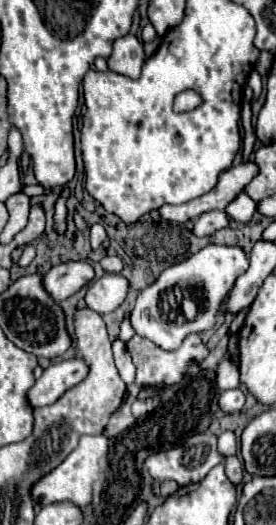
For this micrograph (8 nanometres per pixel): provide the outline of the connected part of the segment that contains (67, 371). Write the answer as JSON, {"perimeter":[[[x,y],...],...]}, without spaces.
{"perimeter":[[[79,358],[63,360],[51,364],[43,370],[43,376],[27,392],[27,402],[31,408],[53,404],[65,390],[79,384],[87,376],[87,366]]]}

